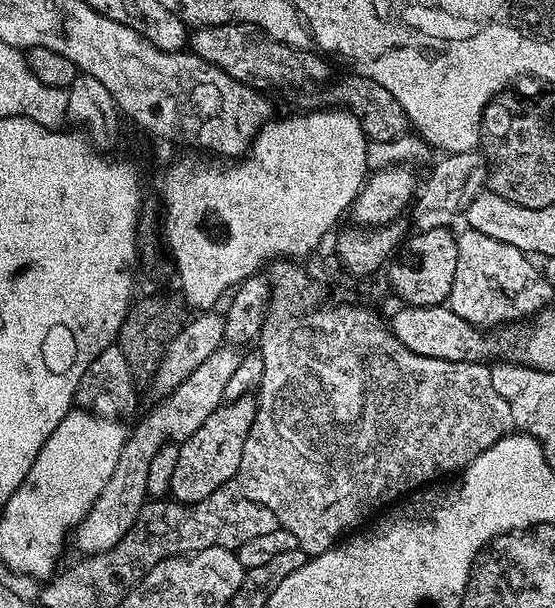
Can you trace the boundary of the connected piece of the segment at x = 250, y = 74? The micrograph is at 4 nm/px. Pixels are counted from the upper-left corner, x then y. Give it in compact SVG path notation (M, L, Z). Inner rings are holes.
M211 23L198 26L194 31L197 32L191 35L193 54L223 69L223 73L235 77L235 81L246 83L248 87L257 87L261 83L270 83L273 87L301 87L304 83L321 85L330 78L324 54L274 39L256 23Z

